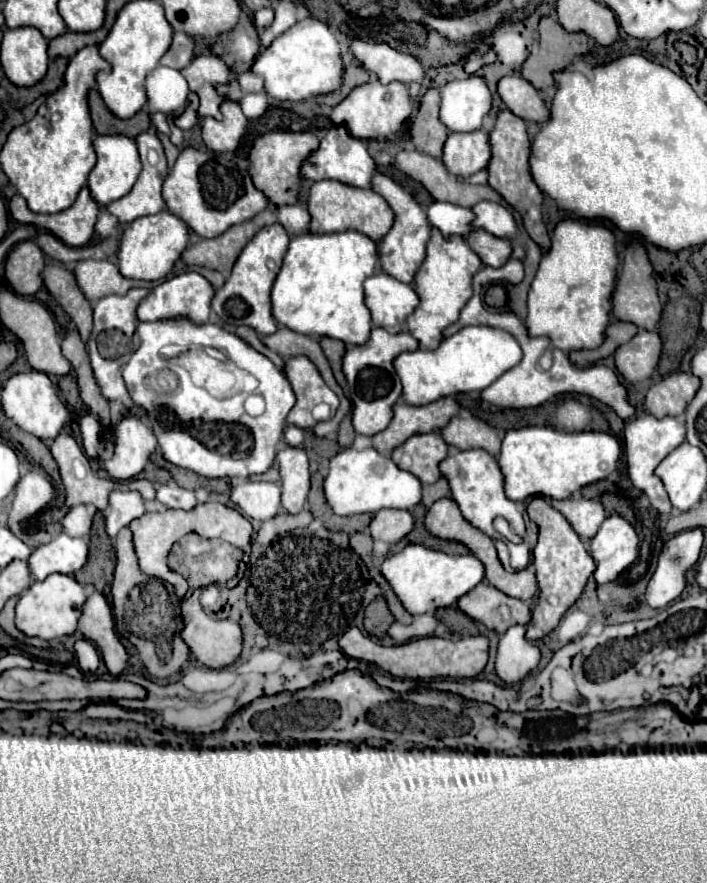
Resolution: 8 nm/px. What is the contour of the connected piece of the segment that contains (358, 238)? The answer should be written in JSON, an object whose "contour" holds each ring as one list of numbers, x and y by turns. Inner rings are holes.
{"contour":[[355,230,333,234,305,232,295,236,289,242,289,250,271,290,275,320,299,334,335,338,347,346,369,342,371,312,365,304,363,282,375,274,377,262,377,242]]}

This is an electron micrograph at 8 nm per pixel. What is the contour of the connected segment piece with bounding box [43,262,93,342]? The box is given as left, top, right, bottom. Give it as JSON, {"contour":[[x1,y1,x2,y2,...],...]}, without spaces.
{"contour":[[61,262,47,264,43,270,43,280,51,296,69,312,83,342,87,342,93,328,93,306,77,286,73,272,69,272]]}

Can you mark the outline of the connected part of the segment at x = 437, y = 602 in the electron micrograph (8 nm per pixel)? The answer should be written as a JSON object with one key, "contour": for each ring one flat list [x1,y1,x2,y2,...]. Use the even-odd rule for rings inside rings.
{"contour":[[407,544,401,552,389,556,381,564,381,572,411,614,427,614,451,606,485,578,485,566,477,556,451,556,421,544]]}

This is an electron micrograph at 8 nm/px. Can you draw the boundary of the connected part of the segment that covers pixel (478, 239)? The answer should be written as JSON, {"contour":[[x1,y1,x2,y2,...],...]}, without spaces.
{"contour":[[485,230,471,232,467,242,469,242,471,250,479,254,483,264,491,266,491,268,501,268,509,260,509,256,513,252,513,246,511,246,509,240,501,240,501,238,493,236,493,234,485,232]]}

